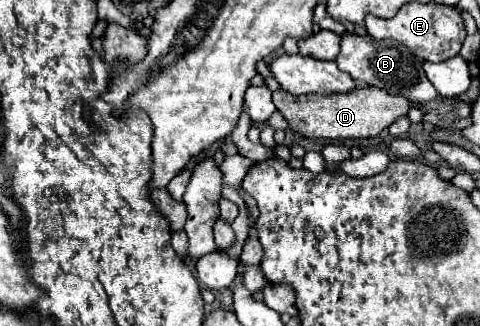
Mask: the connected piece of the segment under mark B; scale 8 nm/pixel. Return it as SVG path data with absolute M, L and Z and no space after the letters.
M345 32L341 36L341 52L335 62L343 72L349 72L355 80L367 82L369 86L377 86L395 96L405 96L413 104L425 104L439 96L435 86L425 76L423 62L419 58L415 58L405 46L401 46L393 40L377 42L371 36L359 36L359 34Z

